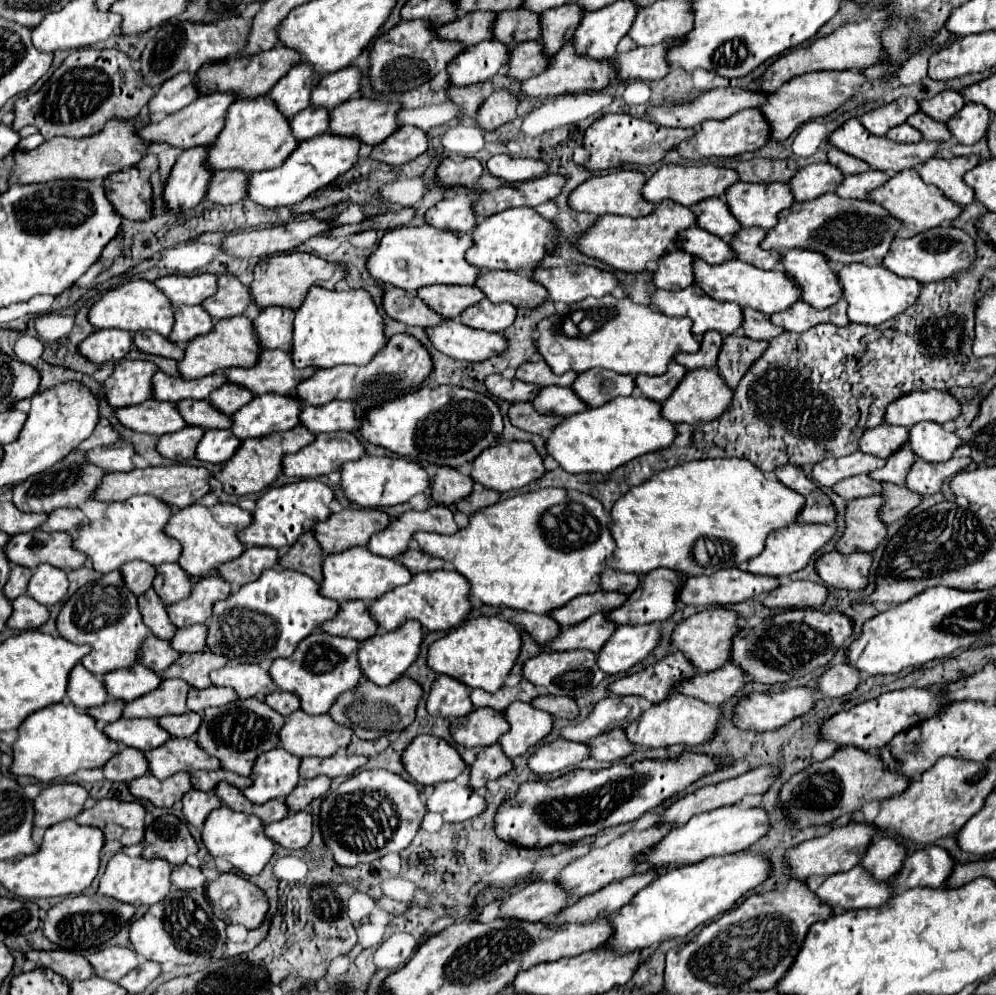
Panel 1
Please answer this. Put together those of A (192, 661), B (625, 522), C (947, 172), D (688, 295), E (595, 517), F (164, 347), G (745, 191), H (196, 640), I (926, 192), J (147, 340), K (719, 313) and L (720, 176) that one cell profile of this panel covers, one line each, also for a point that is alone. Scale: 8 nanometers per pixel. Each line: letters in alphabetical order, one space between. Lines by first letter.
A
B
C
D K
E
F J
G
H
I
L

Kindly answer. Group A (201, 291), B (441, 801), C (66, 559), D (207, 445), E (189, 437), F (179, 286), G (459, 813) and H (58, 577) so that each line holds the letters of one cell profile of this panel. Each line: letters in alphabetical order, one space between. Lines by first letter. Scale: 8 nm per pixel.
A F
B G
C
D
E
H

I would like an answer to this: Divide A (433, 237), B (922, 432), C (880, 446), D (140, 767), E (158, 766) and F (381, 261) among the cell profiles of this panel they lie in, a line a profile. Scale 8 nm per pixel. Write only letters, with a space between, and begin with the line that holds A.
A F
B
C
D
E

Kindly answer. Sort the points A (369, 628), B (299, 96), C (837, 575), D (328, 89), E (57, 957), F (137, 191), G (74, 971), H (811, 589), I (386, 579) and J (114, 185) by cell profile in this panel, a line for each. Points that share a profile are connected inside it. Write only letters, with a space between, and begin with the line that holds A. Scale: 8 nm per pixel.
A
B
C
D
E G
F J
H
I

